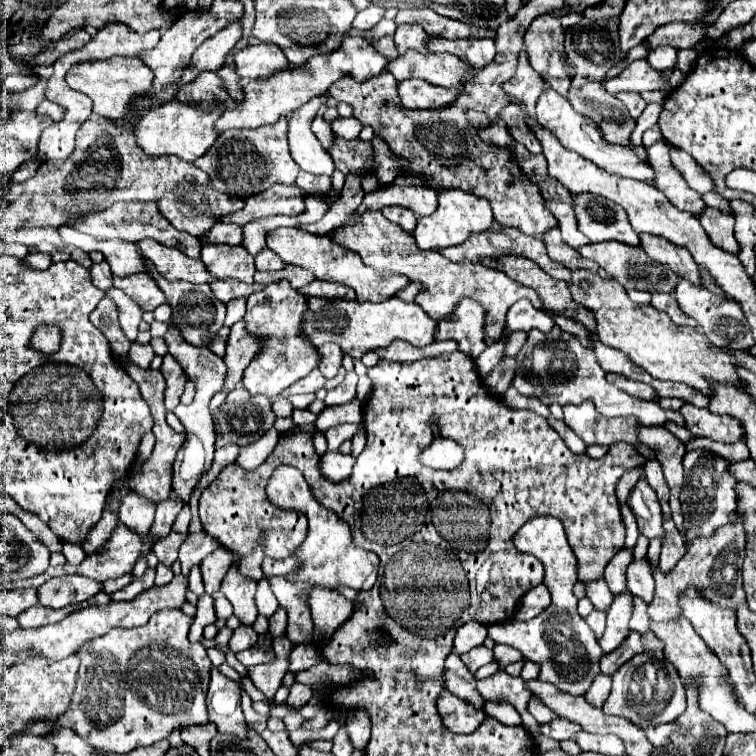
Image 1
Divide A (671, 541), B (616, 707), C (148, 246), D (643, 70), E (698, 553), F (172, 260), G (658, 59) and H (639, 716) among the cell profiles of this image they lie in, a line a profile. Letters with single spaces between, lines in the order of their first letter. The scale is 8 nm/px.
A
B H
C F
D
E
G

